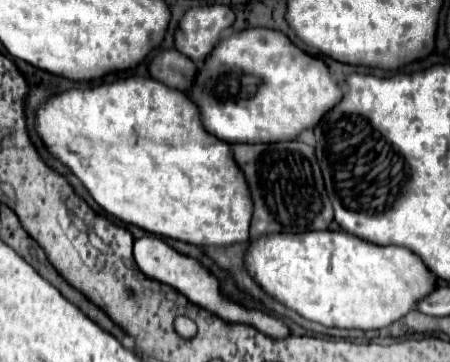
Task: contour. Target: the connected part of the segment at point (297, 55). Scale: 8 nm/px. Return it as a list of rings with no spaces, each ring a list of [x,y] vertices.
[[[249,28],[217,44],[217,48],[199,70],[189,96],[199,106],[205,128],[217,138],[229,144],[269,144],[281,140],[297,140],[303,130],[315,128],[319,120],[341,102],[343,90],[331,78],[331,72],[321,58],[313,58],[303,52],[283,32],[269,28]]]

